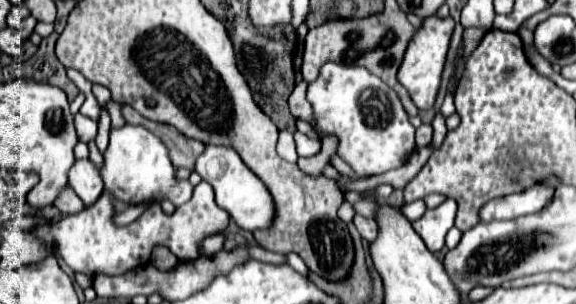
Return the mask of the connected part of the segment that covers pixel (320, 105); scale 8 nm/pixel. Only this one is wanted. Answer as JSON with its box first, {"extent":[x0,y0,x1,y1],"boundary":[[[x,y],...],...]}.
{"extent":[307,64,417,176],"boundary":[[[325,64],[319,78],[309,84],[307,100],[315,112],[317,134],[337,134],[339,158],[343,158],[361,176],[375,176],[399,168],[417,148],[415,128],[397,94],[361,66]]]}

